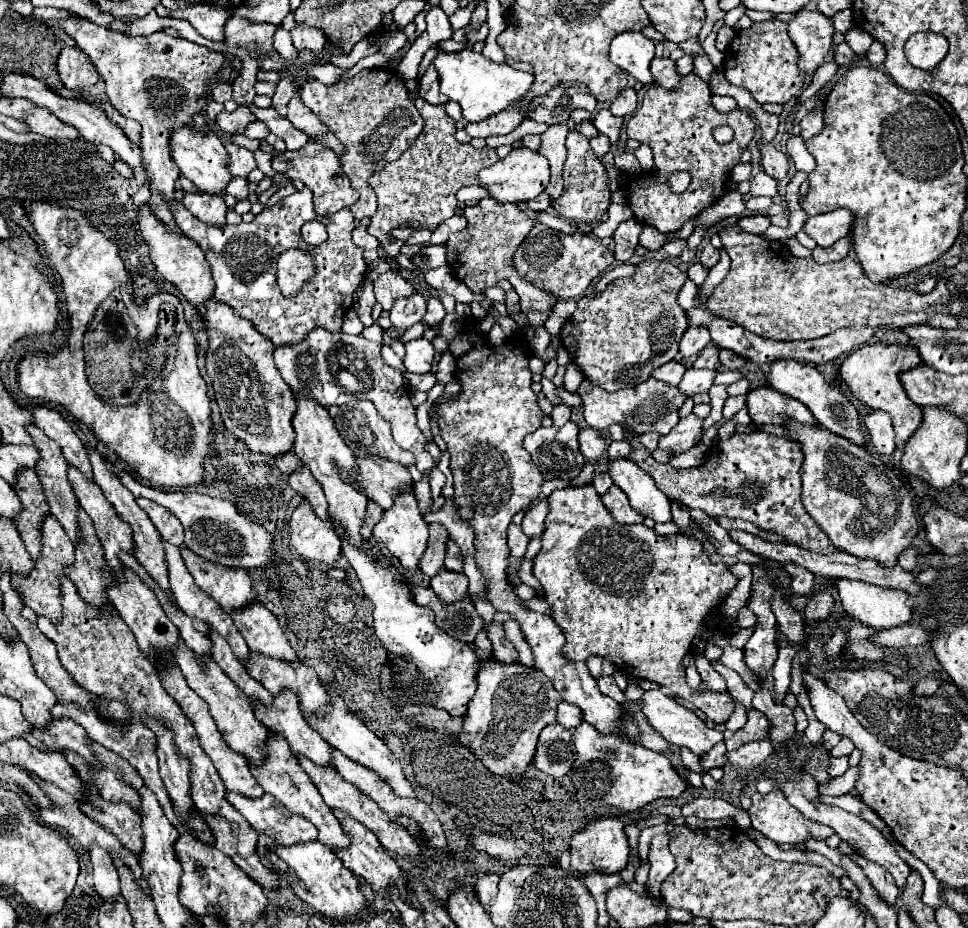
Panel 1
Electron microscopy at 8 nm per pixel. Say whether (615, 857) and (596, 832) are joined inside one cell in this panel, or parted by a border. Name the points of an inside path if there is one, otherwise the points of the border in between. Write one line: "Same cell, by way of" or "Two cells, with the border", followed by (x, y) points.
Same cell, by way of (606, 844)

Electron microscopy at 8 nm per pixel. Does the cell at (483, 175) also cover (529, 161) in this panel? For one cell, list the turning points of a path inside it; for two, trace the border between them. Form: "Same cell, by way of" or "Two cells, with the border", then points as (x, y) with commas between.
Same cell, by way of (508, 164), (526, 159)

